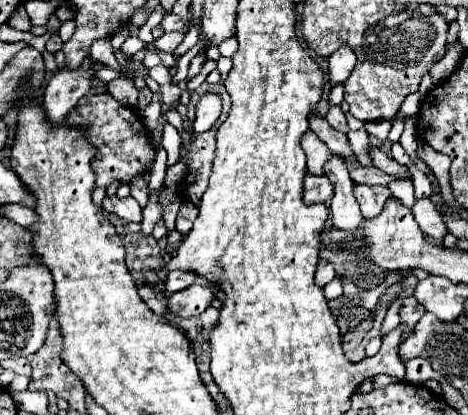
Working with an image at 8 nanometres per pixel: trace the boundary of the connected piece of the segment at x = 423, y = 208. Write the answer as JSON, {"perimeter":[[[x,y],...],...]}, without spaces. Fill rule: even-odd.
{"perimeter":[[[430,199],[416,201],[416,205],[412,207],[412,213],[414,213],[416,223],[420,225],[422,233],[432,237],[432,239],[436,239],[442,245],[442,239],[448,233],[448,229],[446,229],[446,223],[438,217],[438,211],[432,205],[432,201]]]}

